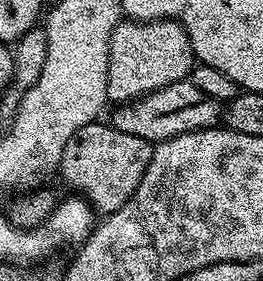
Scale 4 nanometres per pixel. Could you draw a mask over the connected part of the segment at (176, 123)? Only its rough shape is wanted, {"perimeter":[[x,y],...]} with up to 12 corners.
{"perimeter":[[189,80],[116,105],[110,125],[152,144],[218,127]]}

